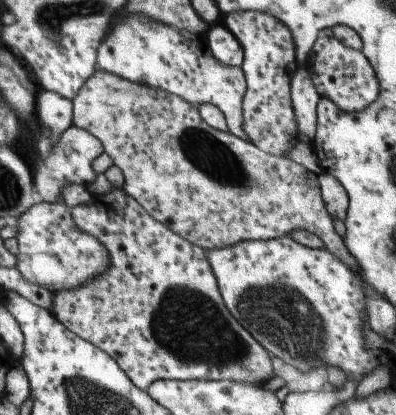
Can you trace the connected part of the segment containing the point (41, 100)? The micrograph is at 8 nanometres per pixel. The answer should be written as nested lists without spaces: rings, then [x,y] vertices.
[[[42,90],[36,98],[36,116],[40,124],[53,130],[50,148],[74,125],[74,102],[51,90]]]

